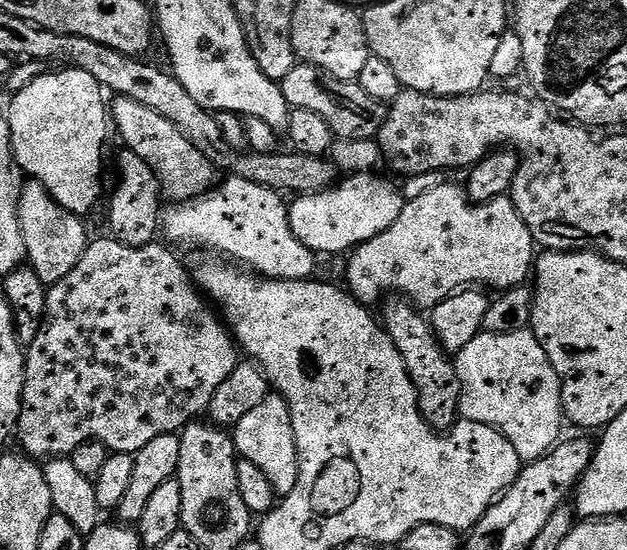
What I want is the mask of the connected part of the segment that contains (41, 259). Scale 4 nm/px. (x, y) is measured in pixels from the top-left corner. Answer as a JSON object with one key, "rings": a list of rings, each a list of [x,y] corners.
{"rings":[[[36,183],[26,184],[22,188],[19,214],[28,268],[33,269],[47,287],[59,283],[59,279],[67,276],[75,268],[75,263],[83,259],[83,251],[90,243],[90,234],[85,234],[85,221],[61,208],[48,191]]]}

